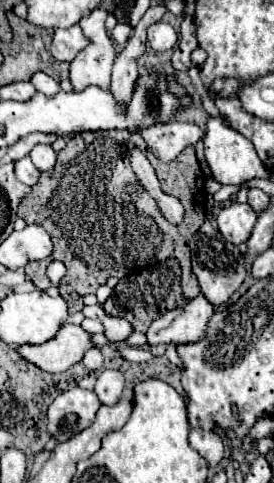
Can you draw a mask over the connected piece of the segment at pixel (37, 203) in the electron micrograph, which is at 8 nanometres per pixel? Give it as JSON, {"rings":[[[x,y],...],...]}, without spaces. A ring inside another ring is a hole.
{"rings":[[[119,129],[79,133],[59,151],[53,171],[41,173],[39,183],[19,205],[19,217],[25,219],[27,225],[41,225],[53,239],[53,253],[43,261],[27,263],[25,273],[39,289],[47,289],[51,285],[45,273],[47,265],[51,261],[61,261],[67,267],[61,281],[71,285],[79,295],[89,295],[105,285],[111,275],[123,279],[129,271],[151,268],[155,261],[175,257],[183,269],[183,297],[193,299],[199,293],[199,283],[191,271],[189,241],[205,219],[199,195],[205,195],[205,175],[194,146],[185,148],[178,159],[163,163],[149,151],[141,133]],[[133,147],[139,147],[155,167],[163,193],[181,199],[185,219],[179,225],[171,225],[163,217],[155,199],[133,173],[129,163]]]}

